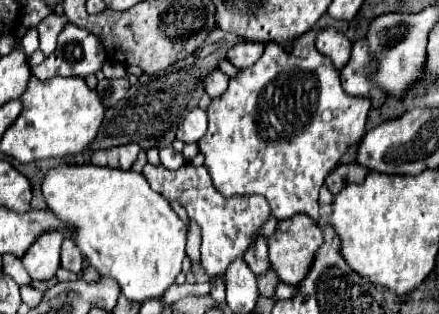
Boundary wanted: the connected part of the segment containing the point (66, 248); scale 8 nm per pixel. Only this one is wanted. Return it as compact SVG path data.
M64 239L64 243L62 243L62 267L68 271L74 271L74 273L80 273L84 267L84 257L76 249L74 241L70 241L70 239Z

